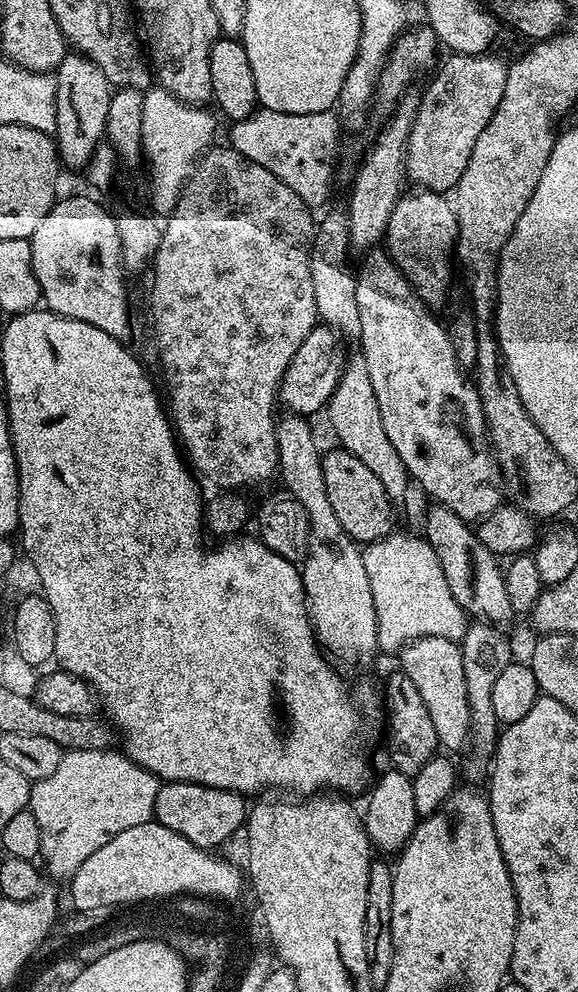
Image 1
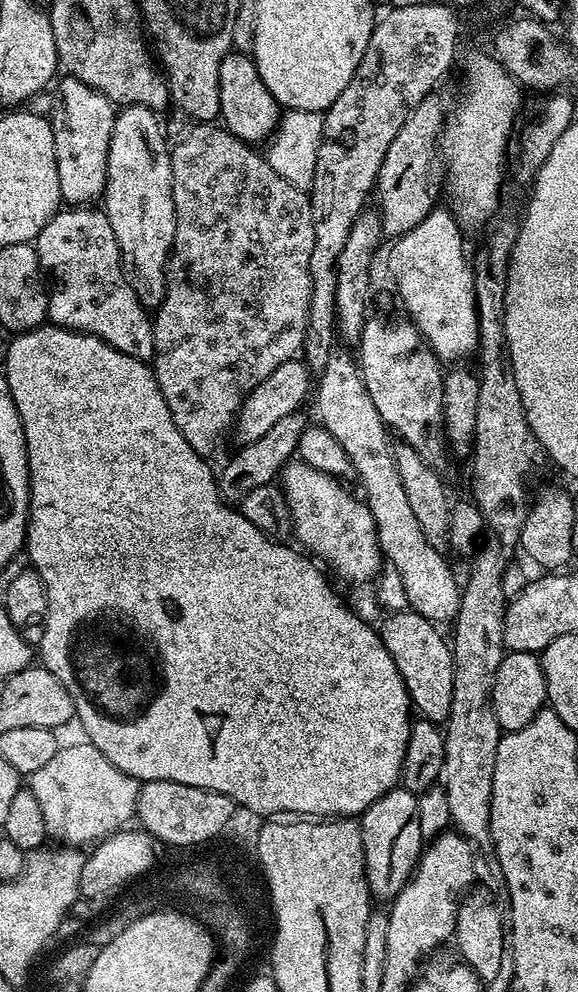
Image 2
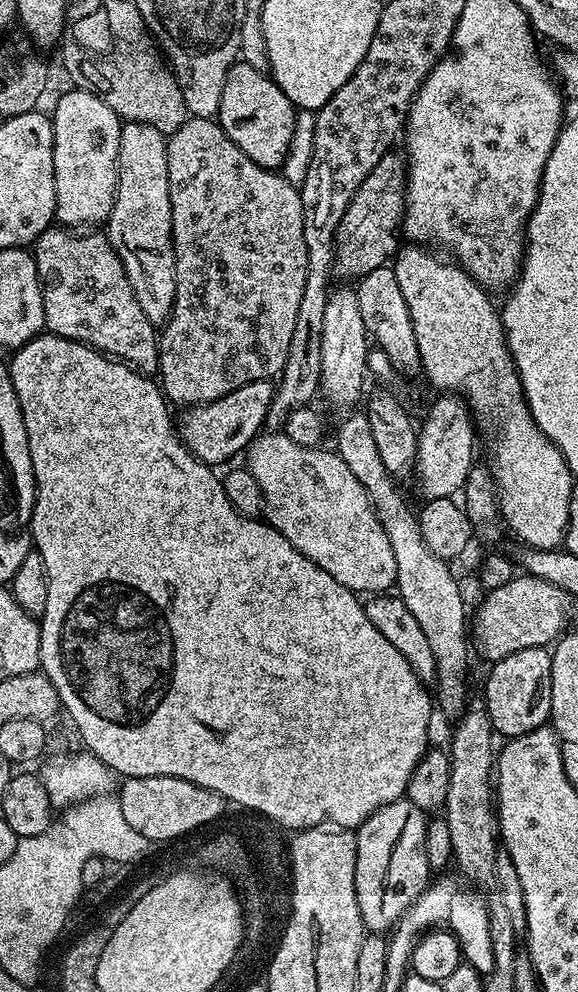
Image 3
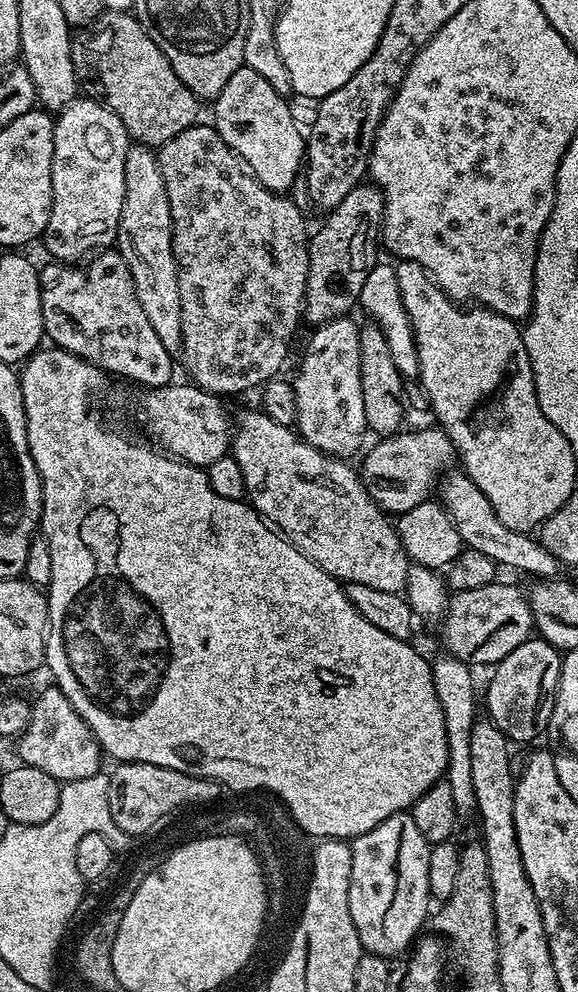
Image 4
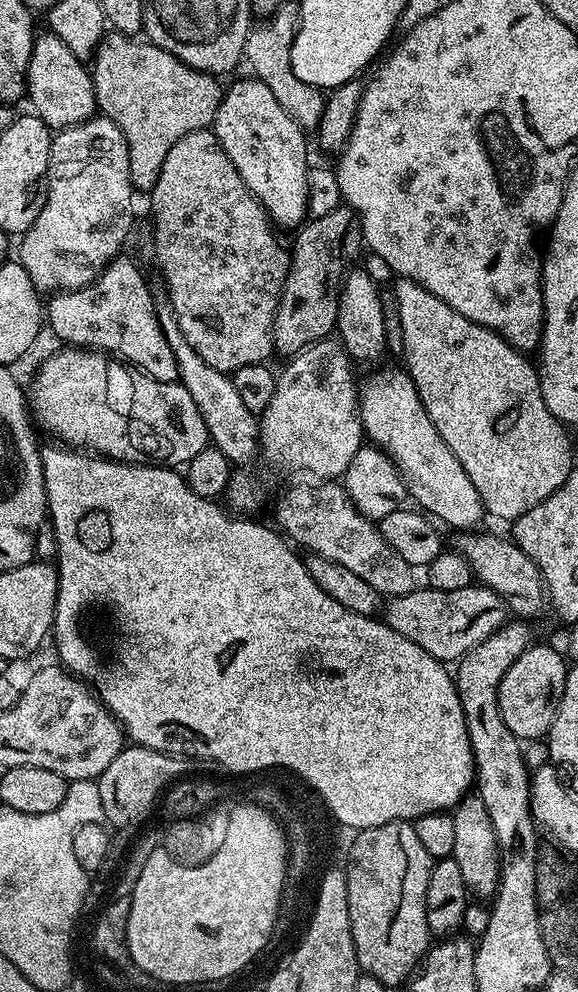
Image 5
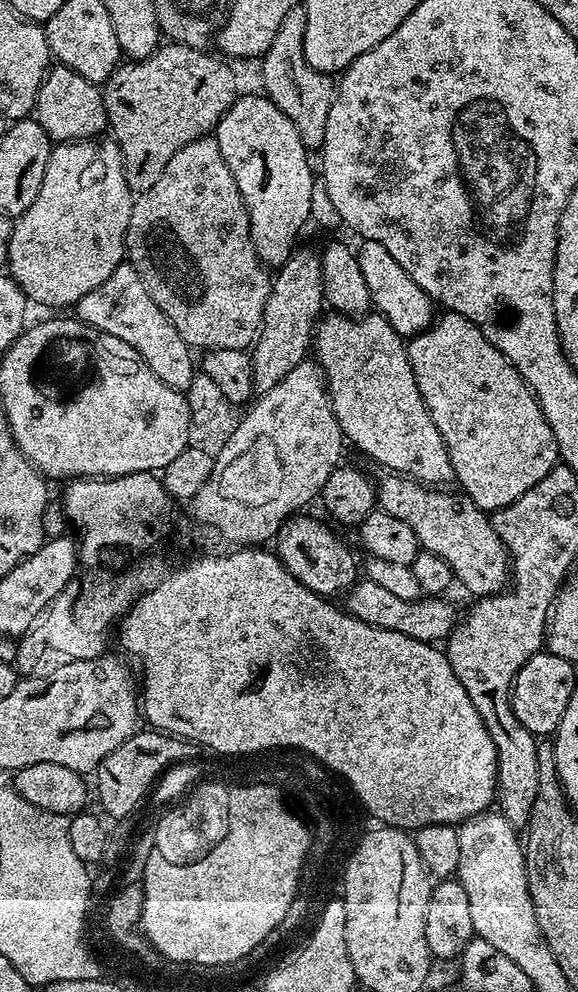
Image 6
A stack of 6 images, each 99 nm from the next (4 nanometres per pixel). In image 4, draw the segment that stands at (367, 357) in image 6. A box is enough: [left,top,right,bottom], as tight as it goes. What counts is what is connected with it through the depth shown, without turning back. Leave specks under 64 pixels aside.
[438,471,561,580]

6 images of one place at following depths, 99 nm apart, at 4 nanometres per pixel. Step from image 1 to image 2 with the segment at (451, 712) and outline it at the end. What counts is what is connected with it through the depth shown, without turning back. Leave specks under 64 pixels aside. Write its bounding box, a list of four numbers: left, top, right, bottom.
[378,610,454,722]

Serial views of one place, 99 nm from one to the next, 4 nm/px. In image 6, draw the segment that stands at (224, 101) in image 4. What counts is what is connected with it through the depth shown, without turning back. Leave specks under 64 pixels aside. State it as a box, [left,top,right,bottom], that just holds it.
[214,95,314,270]

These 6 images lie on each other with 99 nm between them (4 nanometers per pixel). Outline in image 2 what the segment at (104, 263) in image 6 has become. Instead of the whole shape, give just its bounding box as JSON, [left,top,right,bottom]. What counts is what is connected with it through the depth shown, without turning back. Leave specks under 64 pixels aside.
[51,80,117,206]

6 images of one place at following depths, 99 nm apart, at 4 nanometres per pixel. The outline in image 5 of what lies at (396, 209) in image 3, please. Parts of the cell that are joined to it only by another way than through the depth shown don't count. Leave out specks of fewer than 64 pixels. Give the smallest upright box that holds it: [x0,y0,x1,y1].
[272,206,362,358]

